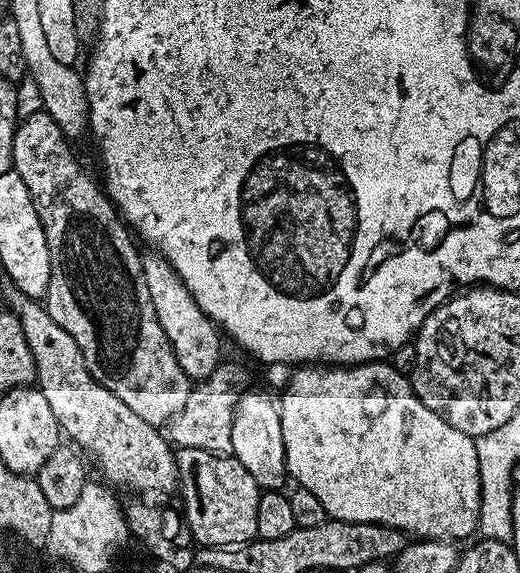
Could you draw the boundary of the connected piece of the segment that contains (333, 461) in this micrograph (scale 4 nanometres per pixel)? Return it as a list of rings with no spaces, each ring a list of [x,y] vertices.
[[[390,362],[357,363],[354,365],[299,365],[294,368],[291,380],[283,391],[283,400],[277,406],[281,417],[281,437],[285,437],[285,457],[287,458],[287,474],[298,486],[309,489],[321,501],[328,516],[345,521],[365,521],[380,523],[401,529],[408,536],[421,539],[445,539],[460,541],[476,534],[478,528],[479,492],[478,457],[475,440],[470,435],[461,433],[461,429],[453,429],[449,421],[445,421],[433,409],[429,409],[419,400],[411,387],[410,378],[402,375]]]

